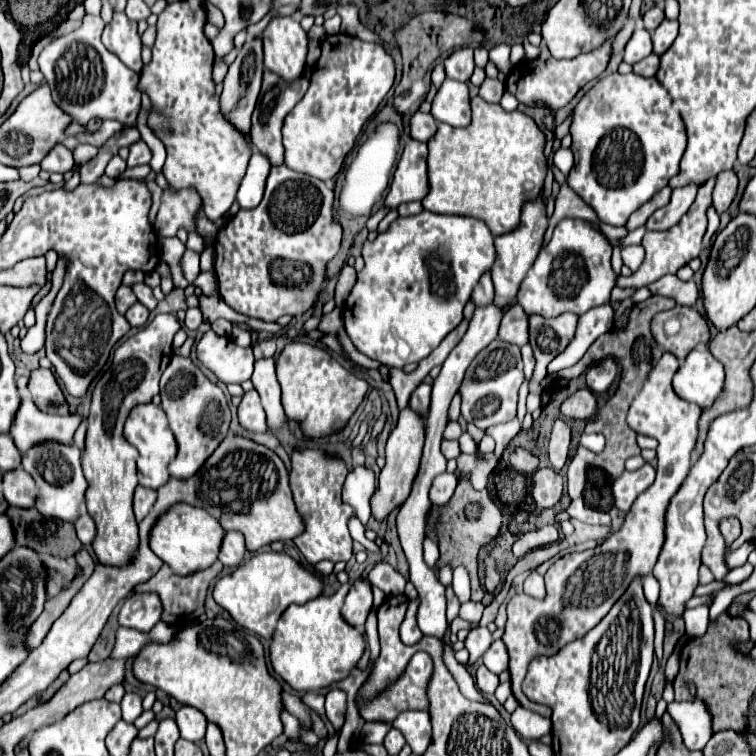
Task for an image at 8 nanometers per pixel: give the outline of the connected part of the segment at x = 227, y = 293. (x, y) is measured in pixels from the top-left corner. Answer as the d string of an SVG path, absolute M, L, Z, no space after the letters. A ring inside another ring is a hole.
M272 166L262 202L252 208L240 208L238 214L218 230L214 240L214 270L222 300L240 314L274 322L280 316L302 316L314 304L314 298L324 282L326 264L340 250L342 228L332 214L334 190L322 180L290 170L288 166Z

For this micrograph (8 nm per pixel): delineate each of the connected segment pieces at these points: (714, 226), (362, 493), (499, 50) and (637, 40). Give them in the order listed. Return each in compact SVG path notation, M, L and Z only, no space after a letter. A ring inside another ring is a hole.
M708 206L706 216L708 216L708 230L706 230L706 236L704 236L704 248L710 248L710 242L712 242L714 234L718 232L720 218L718 218L718 212L716 212L712 206Z
M358 466L348 474L342 488L342 500L350 506L356 506L356 516L364 526L368 524L368 518L372 514L370 496L374 494L374 486L376 486L374 472L368 470L366 466Z
M498 44L498 46L494 46L494 48L490 50L490 60L498 66L500 72L508 74L508 70L512 68L512 64L510 64L510 46L508 46L508 44Z
M638 24L634 28L634 34L632 38L628 40L626 48L624 48L624 62L628 64L636 64L640 62L642 58L650 56L652 54L652 42L650 42L650 32L644 30L642 24Z

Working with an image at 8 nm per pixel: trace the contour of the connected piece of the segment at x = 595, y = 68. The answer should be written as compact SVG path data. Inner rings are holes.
M606 40L602 46L586 54L580 54L572 60L556 60L552 58L546 46L540 46L538 58L522 60L520 64L514 66L514 70L510 70L506 78L506 90L512 96L516 96L516 100L522 102L524 106L538 106L536 102L544 102L548 110L560 110L578 94L580 88L584 88L590 80L598 78L606 70L610 56L612 56L612 40Z

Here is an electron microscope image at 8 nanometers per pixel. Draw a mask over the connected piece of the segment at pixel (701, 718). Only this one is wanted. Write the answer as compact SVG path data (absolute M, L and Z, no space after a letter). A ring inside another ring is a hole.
M672 702L668 704L668 714L676 722L688 750L702 750L704 742L712 738L712 716L704 702Z

